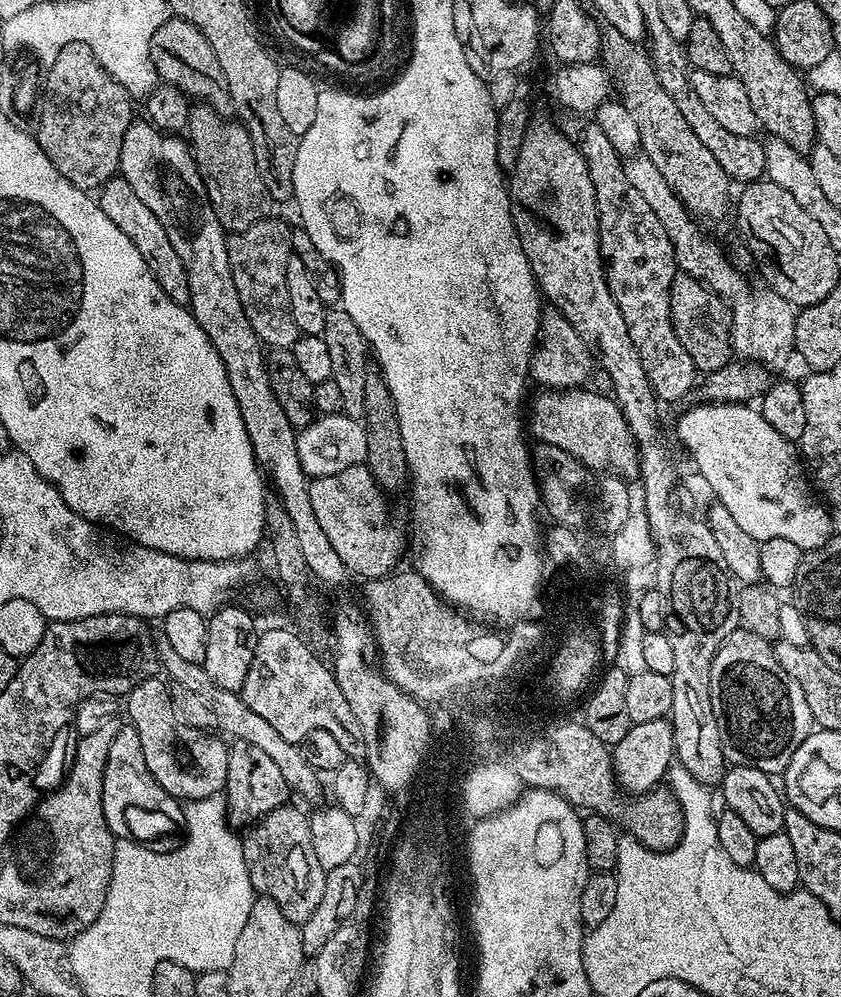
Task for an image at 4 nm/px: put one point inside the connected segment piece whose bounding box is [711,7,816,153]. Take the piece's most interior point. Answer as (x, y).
(782, 106)

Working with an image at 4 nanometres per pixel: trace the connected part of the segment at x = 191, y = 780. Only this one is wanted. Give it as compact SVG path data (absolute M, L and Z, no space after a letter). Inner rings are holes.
M143 680L126 696L127 719L134 730L138 730L142 755L146 757L146 766L150 766L150 774L154 774L162 790L181 802L221 795L226 782L229 745L219 735L211 736L214 735L211 731L183 726L172 712L165 681L161 680Z

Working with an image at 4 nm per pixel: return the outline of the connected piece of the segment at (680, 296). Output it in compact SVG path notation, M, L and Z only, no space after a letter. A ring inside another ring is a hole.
M677 274L670 290L672 325L680 344L686 346L697 373L716 372L730 360L730 308L725 297L693 276Z

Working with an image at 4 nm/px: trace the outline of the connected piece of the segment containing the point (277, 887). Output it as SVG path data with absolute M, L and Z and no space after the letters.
M291 803L284 804L278 810L270 810L270 814L255 821L249 827L252 829L249 830L248 837L243 837L242 851L253 893L259 894L263 899L273 900L288 921L299 926L306 922L306 918L310 918L310 914L314 914L314 909L322 898L326 871L318 864L317 855L314 854L308 825L309 817L292 807Z

